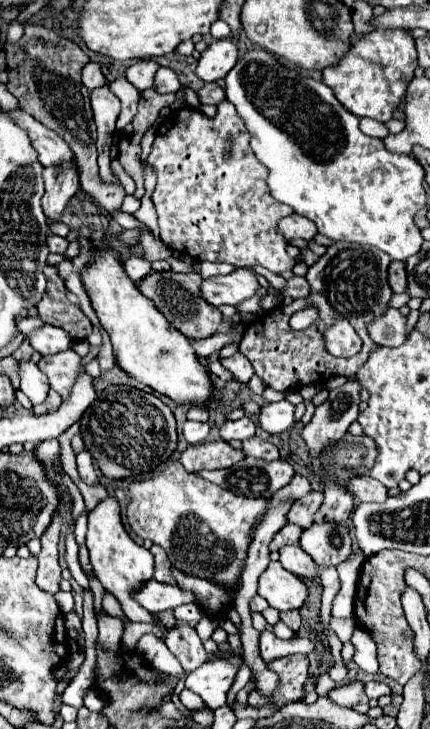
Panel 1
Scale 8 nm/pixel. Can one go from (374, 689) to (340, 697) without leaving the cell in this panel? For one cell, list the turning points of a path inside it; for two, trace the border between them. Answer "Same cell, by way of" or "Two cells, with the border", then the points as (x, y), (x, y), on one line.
Two cells, with the border (365, 683), (365, 694), (369, 697), (369, 700)

